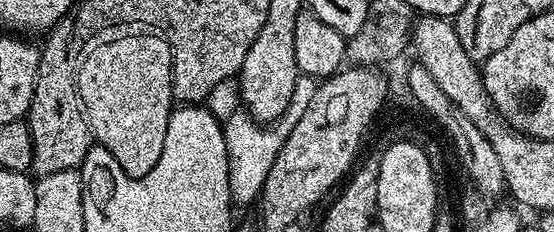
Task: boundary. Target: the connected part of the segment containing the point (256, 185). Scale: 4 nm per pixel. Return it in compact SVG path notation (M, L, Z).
M299 75L292 92L289 111L286 111L273 126L263 126L245 110L239 110L232 114L222 124L224 142L228 150L228 186L230 187L230 199L235 205L250 204L259 199L262 187L268 178L268 170L272 170L272 162L276 162L278 152L282 148L284 137L294 127L295 114L308 110L308 102L312 102L316 80L313 76Z

